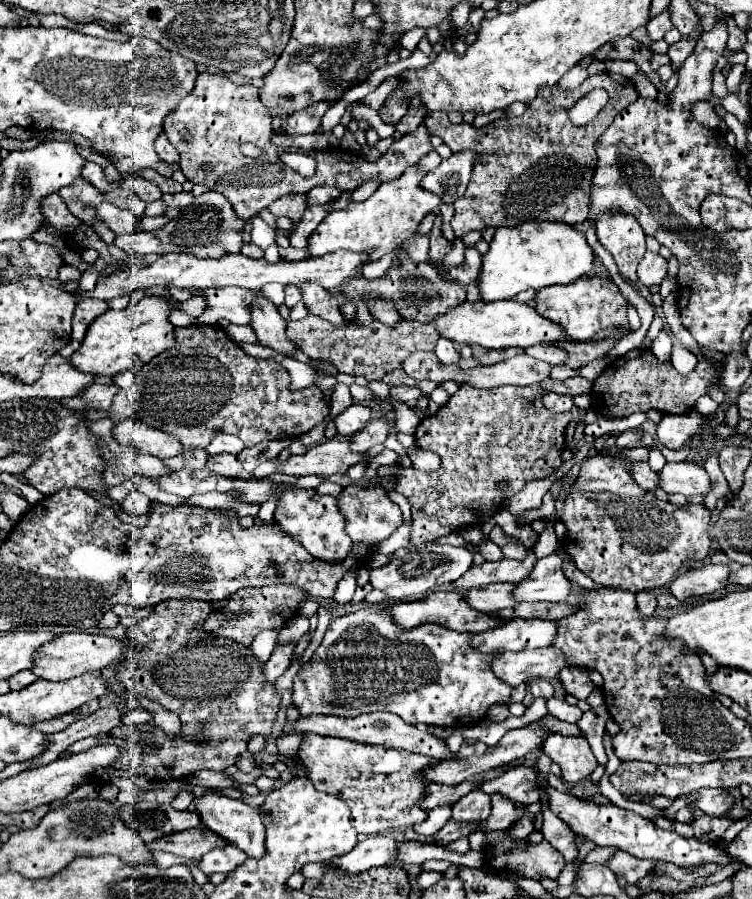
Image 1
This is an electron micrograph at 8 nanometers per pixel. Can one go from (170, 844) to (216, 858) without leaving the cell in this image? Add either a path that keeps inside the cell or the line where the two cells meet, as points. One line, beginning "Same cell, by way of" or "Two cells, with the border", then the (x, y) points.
Two cells, with the border (200, 860), (203, 858), (203, 855), (211, 851), (211, 849), (221, 848), (222, 846), (225, 846), (227, 843)

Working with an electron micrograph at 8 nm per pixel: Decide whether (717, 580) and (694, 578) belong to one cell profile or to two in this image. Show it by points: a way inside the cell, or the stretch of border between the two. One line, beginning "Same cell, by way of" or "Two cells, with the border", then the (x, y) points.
Same cell, by way of (706, 578)

